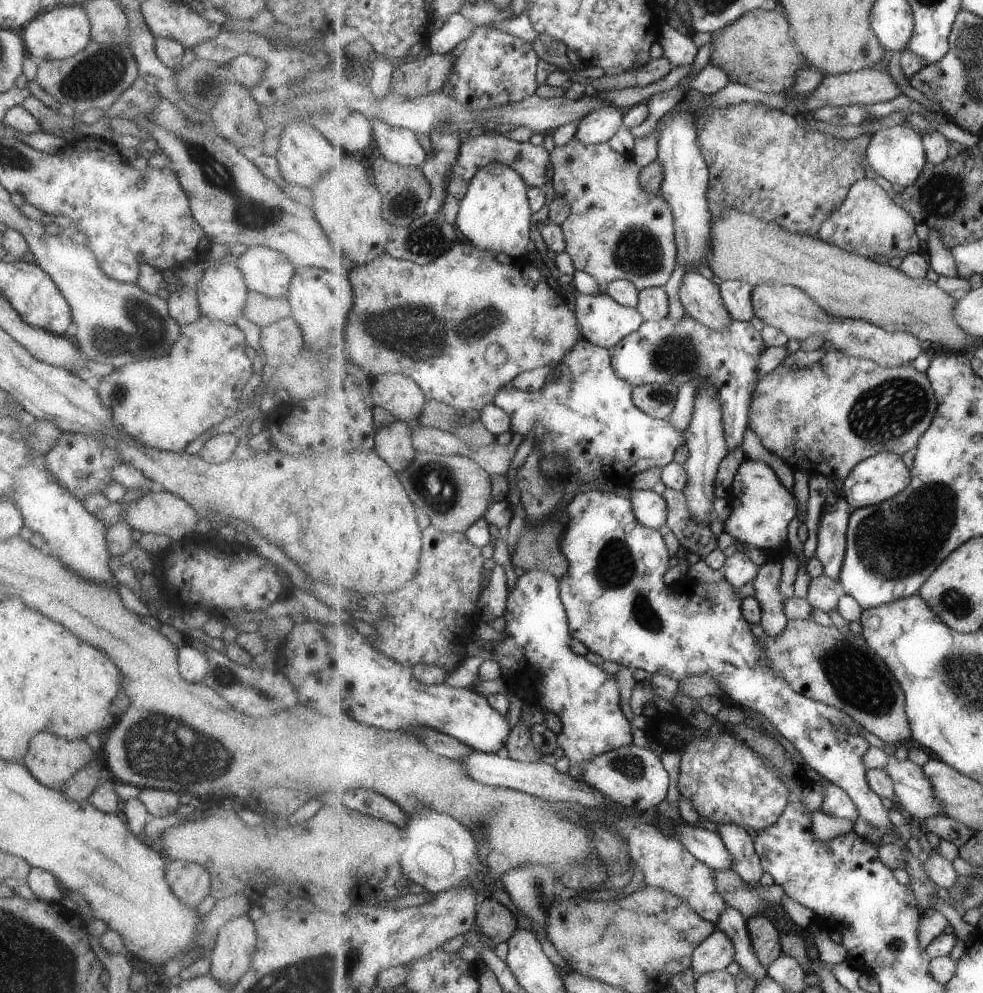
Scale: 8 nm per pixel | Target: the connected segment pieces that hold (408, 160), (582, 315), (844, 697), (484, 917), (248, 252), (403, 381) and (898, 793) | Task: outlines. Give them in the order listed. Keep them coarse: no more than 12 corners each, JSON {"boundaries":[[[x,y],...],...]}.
{"boundaries":[[[374,120],[377,154],[405,167],[422,167],[419,136]],[[577,294],[585,339],[617,347],[644,324],[606,294]],[[791,619],[759,639],[798,694],[894,747],[906,695],[862,633]],[[493,898],[480,901],[477,931],[494,946],[519,930],[517,918]],[[245,247],[233,264],[247,291],[285,296],[294,270],[281,252]],[[405,374],[371,379],[374,406],[403,423],[416,421],[427,399]],[[888,756],[894,804],[914,823],[943,816],[923,766]]]}

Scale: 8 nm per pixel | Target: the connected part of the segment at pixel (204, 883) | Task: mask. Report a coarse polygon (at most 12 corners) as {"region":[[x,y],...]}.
{"region":[[168,860],[164,880],[185,906],[209,894],[211,878],[199,864]]}

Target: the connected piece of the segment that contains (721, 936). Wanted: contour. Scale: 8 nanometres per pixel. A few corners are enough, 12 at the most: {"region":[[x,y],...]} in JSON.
{"region":[[715,930],[698,950],[692,968],[699,976],[725,971],[735,961],[730,936]]}

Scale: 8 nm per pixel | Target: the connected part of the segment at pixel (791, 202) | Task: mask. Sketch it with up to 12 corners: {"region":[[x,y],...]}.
{"region":[[701,108],[707,200],[818,237],[872,138]]}

